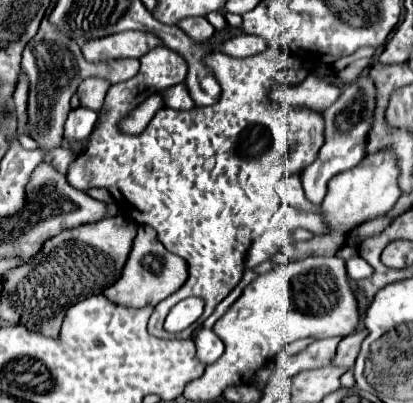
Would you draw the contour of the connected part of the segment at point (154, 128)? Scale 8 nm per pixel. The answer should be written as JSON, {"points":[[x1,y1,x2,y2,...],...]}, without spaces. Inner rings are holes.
{"points":[[166,46,154,48,139,60,139,74,135,78,113,84,109,88,85,152,79,154,67,170,67,182,73,184,77,190,89,190,95,186,107,188,115,198,121,214,137,224,147,224,155,228,159,242,169,252,181,256,187,262,187,282,175,294,157,304,149,318,149,332,159,338,191,338,193,332,199,330,207,316,215,310,215,306,241,280,243,260,251,242,267,230,276,230,277,227,285,225,283,220,287,211,278,210,282,206,288,207,289,204,281,202,278,183,285,176,283,172,303,172,317,158,319,148,323,146,323,116,307,108,271,106,273,102,269,102,267,92,273,84,299,84,307,76,307,68,303,68,303,62,299,62,291,54,285,54,281,50,267,50,263,54,255,54,253,58,234,58,222,53,212,53,203,59,203,63,211,68,221,84,221,100,213,106,195,107,187,112,169,107,161,108,141,134,129,136,119,130,119,120,135,110,145,100,147,92,161,92,165,88,171,88,183,82,187,72,183,57],[189,296,199,296,201,300,205,300,205,310,201,318,183,332,167,332,163,328,163,322,169,310]]}

